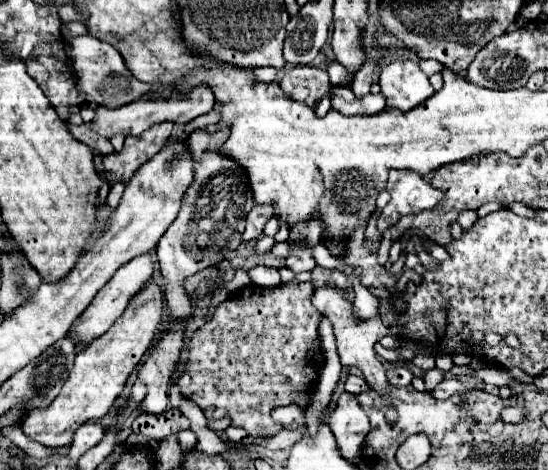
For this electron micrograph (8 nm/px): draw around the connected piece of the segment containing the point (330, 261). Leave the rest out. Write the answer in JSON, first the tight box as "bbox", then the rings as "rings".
{"bbox":[312,243,352,273],"rings":[[[322,243],[313,247],[312,251],[313,258],[315,259],[317,265],[327,268],[327,269],[339,269],[344,273],[351,273],[352,269],[350,265],[339,261],[339,259],[334,259],[333,256],[330,255],[328,249]]]}

